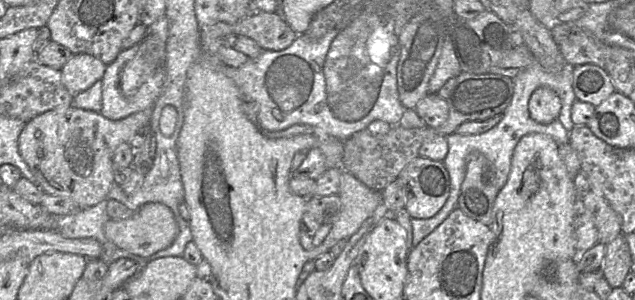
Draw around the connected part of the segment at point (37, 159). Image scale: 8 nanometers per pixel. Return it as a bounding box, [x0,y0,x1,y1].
[19,106,153,209]

